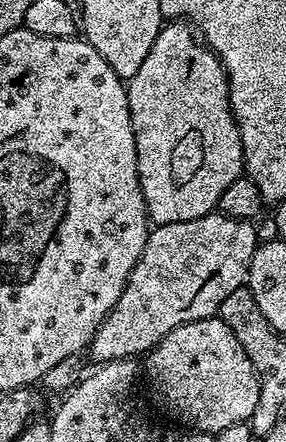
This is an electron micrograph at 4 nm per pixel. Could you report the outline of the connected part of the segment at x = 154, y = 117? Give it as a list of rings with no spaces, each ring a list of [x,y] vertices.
[[[171,20],[157,32],[157,40],[153,40],[153,48],[149,48],[149,53],[145,55],[141,68],[137,68],[137,76],[130,78],[126,83],[126,87],[129,112],[133,120],[133,136],[137,144],[137,176],[141,180],[141,192],[145,196],[148,219],[155,226],[164,226],[165,224],[177,224],[185,220],[197,220],[201,216],[212,213],[218,207],[221,195],[225,193],[225,188],[229,188],[229,184],[233,184],[233,180],[237,180],[244,173],[241,132],[231,111],[227,70],[223,67],[219,57],[200,41],[196,31],[186,21]]]

